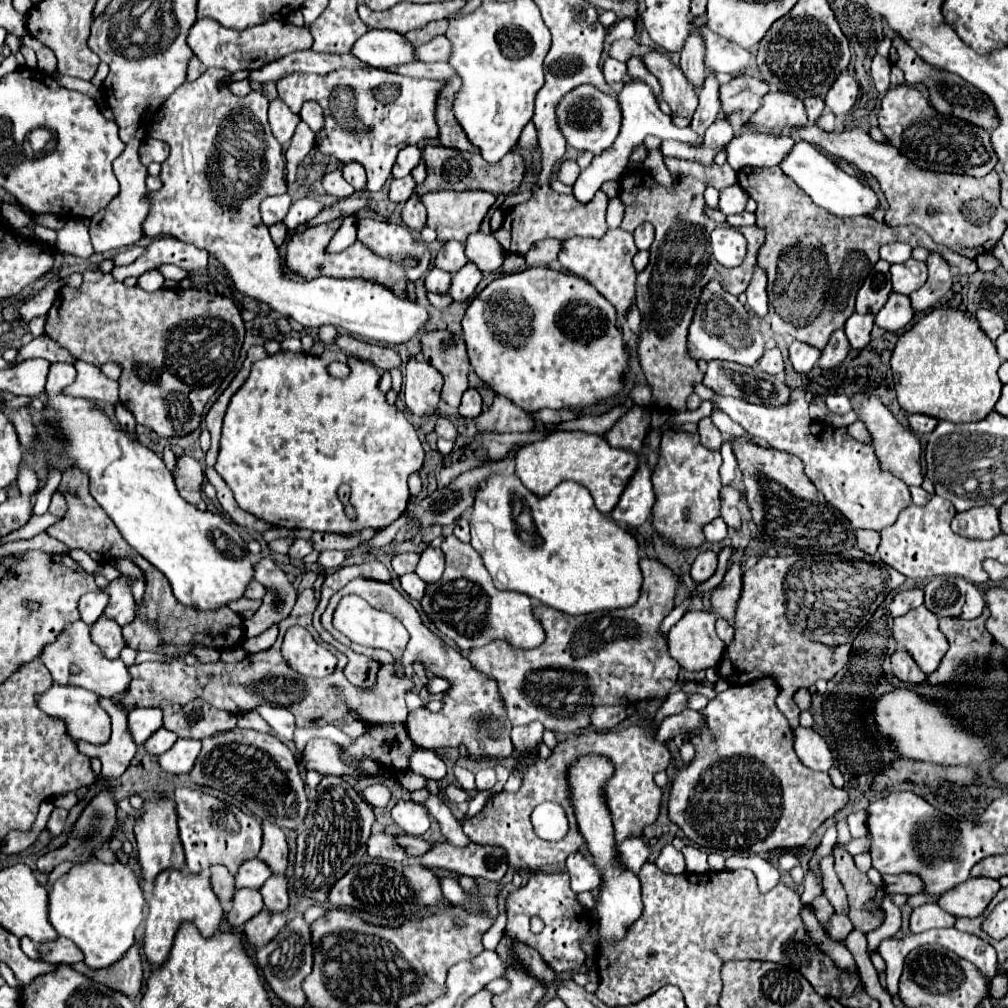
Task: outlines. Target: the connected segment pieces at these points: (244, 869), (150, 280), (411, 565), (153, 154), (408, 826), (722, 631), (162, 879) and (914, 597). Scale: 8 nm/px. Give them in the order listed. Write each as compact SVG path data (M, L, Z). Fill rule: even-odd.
M257 859L247 861L239 867L237 875L235 875L235 889L259 889L271 875L271 869L265 863L259 863Z
M147 271L147 273L143 273L138 278L137 285L145 289L145 291L155 291L155 289L163 287L163 283L165 283L165 277L163 277L161 273L157 273L157 271Z
M409 551L409 553L399 553L399 555L395 555L393 561L391 561L393 571L395 571L399 577L405 575L405 573L413 573L415 567L417 567L417 563L419 563L419 555L413 553L413 551Z
M149 139L139 149L139 157L145 165L149 165L153 161L163 163L167 159L167 155L169 155L169 145L165 141L159 141L159 139Z
M399 799L391 809L391 817L407 835L423 835L429 829L427 809L413 801Z
M717 619L717 635L723 639L725 645L729 645L733 641L733 627L725 621L725 619Z
M167 869L161 875L157 875L153 883L153 899L149 901L149 913L145 921L143 953L151 965L161 967L169 957L171 939L175 931L181 927L181 923L191 921L203 937L211 937L213 929L219 927L221 919L223 919L223 909L209 885L207 875L191 875L191 873Z
M911 589L911 591L901 591L895 595L895 599L889 605L889 611L893 617L901 617L909 609L915 609L923 605L923 591L921 589Z

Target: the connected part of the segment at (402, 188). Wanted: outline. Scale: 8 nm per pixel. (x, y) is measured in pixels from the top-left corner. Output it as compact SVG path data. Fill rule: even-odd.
M407 175L401 179L393 179L389 197L395 203L405 203L413 195L413 191L415 191L415 179L413 179L413 175Z

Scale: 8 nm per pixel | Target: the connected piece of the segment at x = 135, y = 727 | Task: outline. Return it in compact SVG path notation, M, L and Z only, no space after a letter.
M131 709L127 715L127 723L129 723L129 733L133 737L133 741L137 745L145 743L145 739L155 733L157 729L161 729L163 725L163 713L161 709Z

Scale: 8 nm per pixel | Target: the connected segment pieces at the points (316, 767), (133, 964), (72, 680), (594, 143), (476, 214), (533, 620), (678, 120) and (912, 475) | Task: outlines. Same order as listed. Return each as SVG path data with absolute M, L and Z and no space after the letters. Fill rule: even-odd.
M311 739L303 751L303 759L301 759L303 767L301 774L303 778L306 771L313 769L319 775L353 775L353 777L367 777L363 771L355 771L349 765L345 765L339 757L339 745L327 741L327 739Z
M135 943L127 955L105 969L89 969L83 961L73 965L75 971L87 975L89 979L107 985L109 989L115 989L127 997L135 997L141 991L141 981L143 981L143 967L141 967L141 953L139 953L139 945Z
M81 619L69 623L53 643L45 645L41 655L39 655L39 661L49 669L55 683L83 687L83 689L89 689L89 691L93 691L97 695L103 695L103 697L119 695L121 691L127 689L127 683L131 681L129 673L127 673L127 667L123 665L121 659L111 661L111 659L103 657L99 647L95 643L91 643L89 625L85 625ZM71 667L79 667L79 673L73 673Z
M579 85L563 95L555 107L555 115L559 131L563 133L567 145L577 151L591 151L595 155L599 155L615 141L615 135L621 127L621 111L617 99L591 85Z
M435 191L419 197L421 203L427 207L427 227L437 231L437 241L447 243L451 239L465 243L471 233L479 231L483 217L487 215L489 207L495 203L495 195L485 191Z
M447 535L441 543L447 559L443 577L437 583L427 585L421 607L435 627L455 641L461 651L489 645L495 639L507 641L517 649L535 649L545 641L545 631L539 619L533 615L533 601L519 591L499 591L487 573L483 559L469 545Z
M643 47L643 59L647 69L659 79L661 83L661 99L671 107L671 119L677 127L686 127L691 121L691 115L697 109L697 93L679 71L677 65L671 63L669 57Z
M859 393L859 395L853 395L853 399L859 399L863 403L863 409L859 411L859 419L867 425L867 429L873 435L873 449L875 449L879 461L883 461L883 469L891 469L893 475L899 477L901 481L905 481L907 485L921 485L923 483L923 473L919 467L921 445L919 445L917 437L889 413L889 409L881 403L879 397Z

